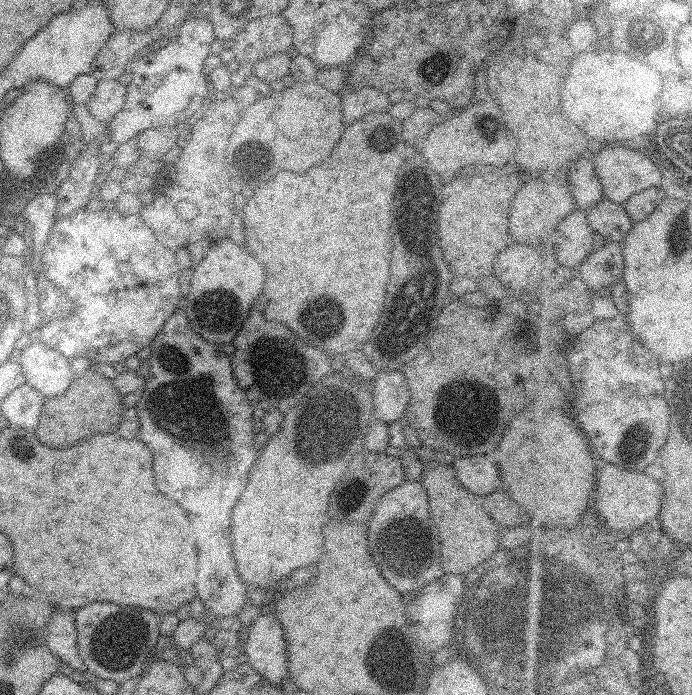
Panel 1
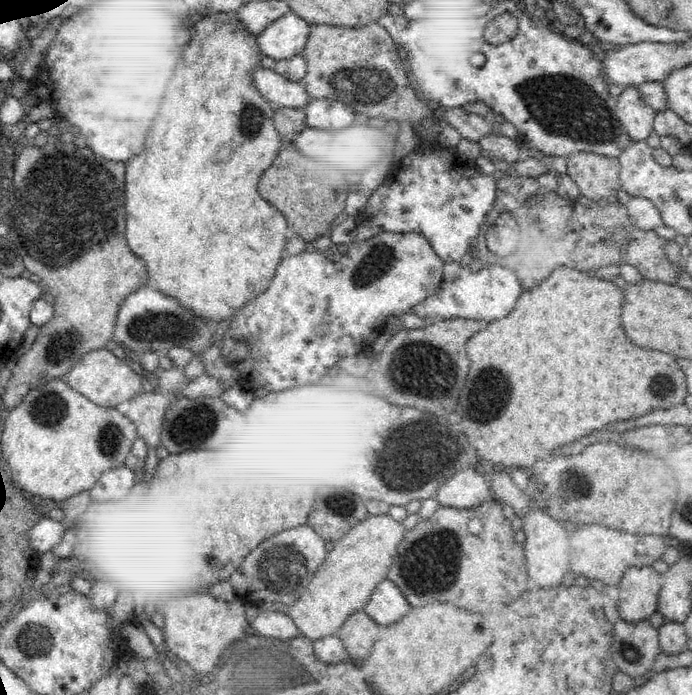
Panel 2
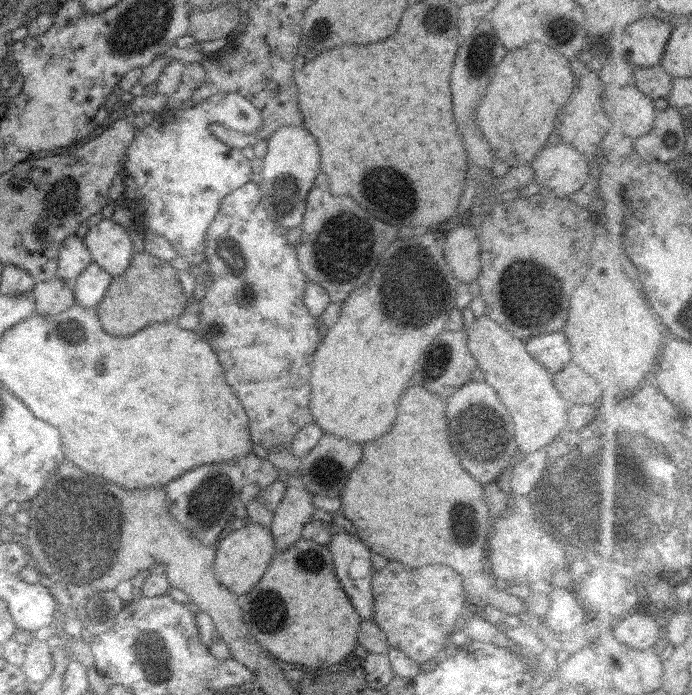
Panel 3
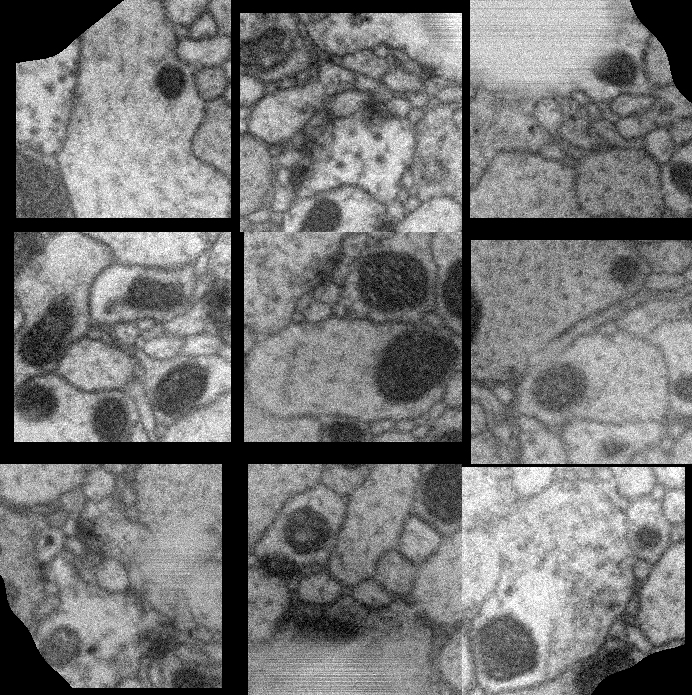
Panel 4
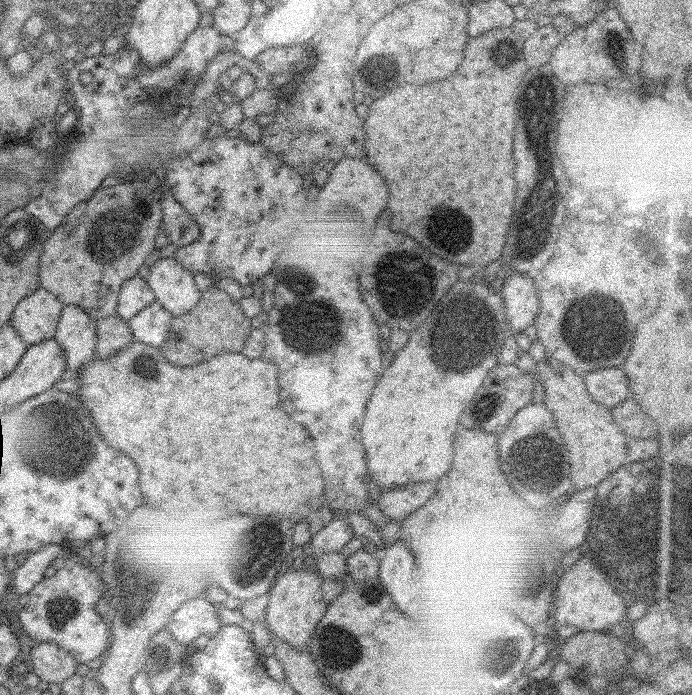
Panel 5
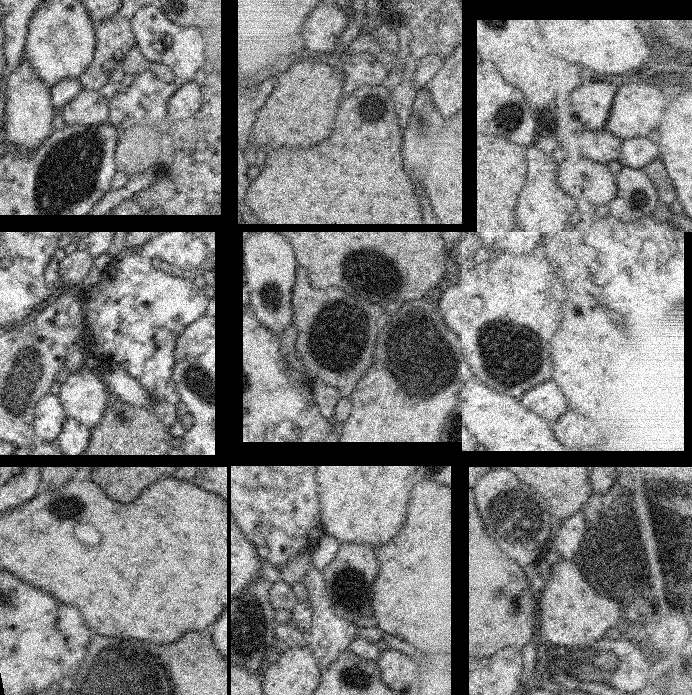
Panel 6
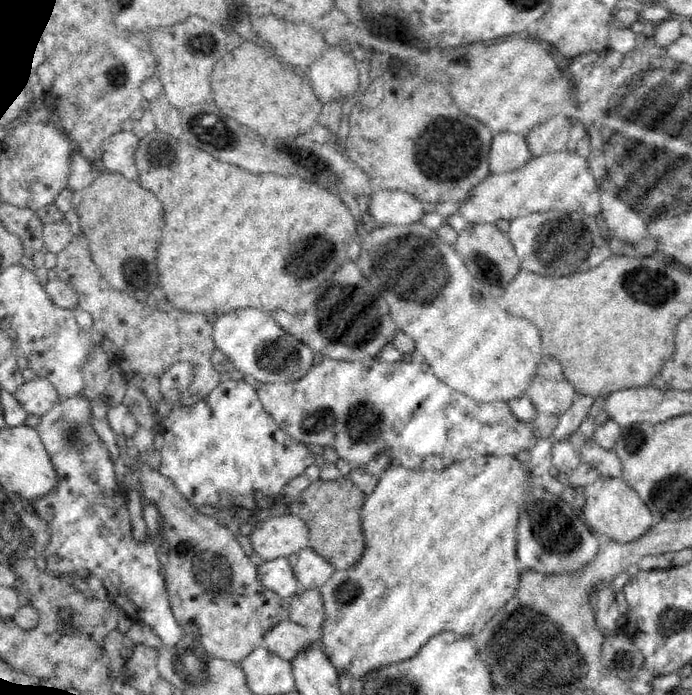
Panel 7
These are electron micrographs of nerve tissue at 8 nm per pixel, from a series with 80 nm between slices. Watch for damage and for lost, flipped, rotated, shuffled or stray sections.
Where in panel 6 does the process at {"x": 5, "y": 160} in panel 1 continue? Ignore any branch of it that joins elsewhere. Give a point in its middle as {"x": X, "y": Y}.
{"x": 29, "y": 114}

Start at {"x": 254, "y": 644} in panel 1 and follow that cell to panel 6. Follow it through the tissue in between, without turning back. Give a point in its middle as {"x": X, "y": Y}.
{"x": 398, "y": 670}

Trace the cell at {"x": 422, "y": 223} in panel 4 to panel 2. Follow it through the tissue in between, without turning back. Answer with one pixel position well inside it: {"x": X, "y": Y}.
{"x": 491, "y": 293}

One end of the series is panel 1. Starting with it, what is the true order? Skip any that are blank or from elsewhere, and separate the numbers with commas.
1, 5, 7, 3, 6, 2, 4

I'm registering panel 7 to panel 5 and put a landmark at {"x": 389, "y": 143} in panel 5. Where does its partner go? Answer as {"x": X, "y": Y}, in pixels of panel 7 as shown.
{"x": 213, "y": 287}

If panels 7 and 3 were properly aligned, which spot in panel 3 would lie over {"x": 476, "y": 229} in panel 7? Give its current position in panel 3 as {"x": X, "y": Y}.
{"x": 466, "y": 347}

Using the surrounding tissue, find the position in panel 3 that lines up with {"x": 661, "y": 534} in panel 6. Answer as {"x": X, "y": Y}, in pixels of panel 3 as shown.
{"x": 621, "y": 487}

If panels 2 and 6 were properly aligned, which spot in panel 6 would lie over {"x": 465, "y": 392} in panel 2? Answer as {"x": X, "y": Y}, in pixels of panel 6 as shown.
{"x": 363, "y": 293}

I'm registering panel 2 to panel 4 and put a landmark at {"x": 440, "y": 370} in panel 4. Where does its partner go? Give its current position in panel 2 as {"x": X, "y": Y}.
{"x": 448, "y": 465}

